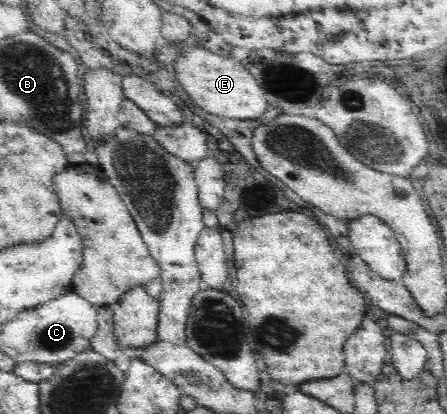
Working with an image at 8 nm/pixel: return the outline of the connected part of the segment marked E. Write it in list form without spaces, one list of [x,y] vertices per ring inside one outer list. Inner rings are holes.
[[[191,46],[187,52],[183,52],[176,58],[174,70],[184,91],[197,106],[201,106],[211,114],[253,120],[263,116],[269,105],[263,94],[263,88],[241,64],[225,56],[217,56],[215,52],[204,46]]]

